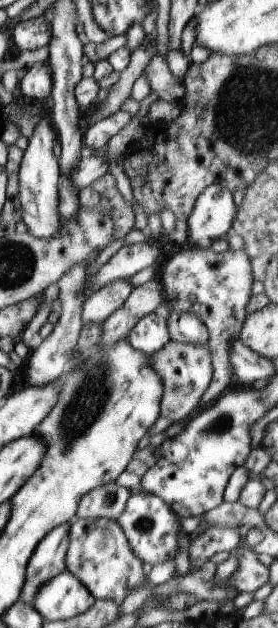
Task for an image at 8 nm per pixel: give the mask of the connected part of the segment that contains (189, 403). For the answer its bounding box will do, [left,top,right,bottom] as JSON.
[151,340,213,423]

